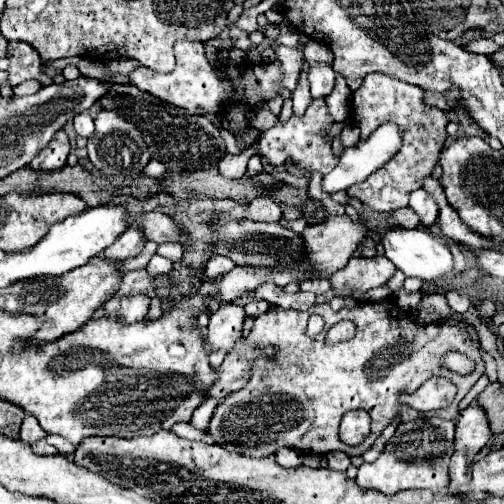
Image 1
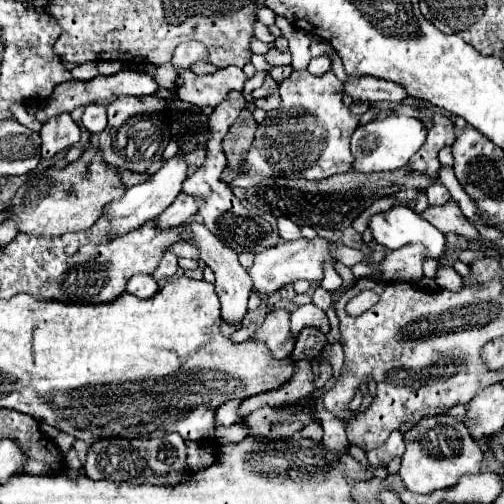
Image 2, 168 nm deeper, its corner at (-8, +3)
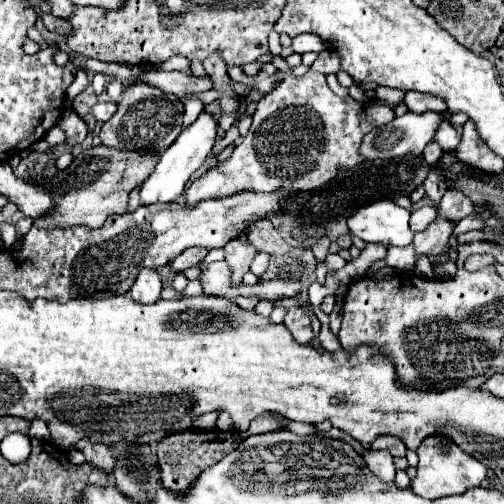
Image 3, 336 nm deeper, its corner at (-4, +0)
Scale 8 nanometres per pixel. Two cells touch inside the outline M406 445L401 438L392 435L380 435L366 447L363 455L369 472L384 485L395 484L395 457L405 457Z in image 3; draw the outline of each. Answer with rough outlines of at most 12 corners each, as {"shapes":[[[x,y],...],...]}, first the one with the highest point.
{"shapes":[[[380,435],[366,448],[387,450],[393,457],[405,457],[402,439]],[[366,448],[369,472],[384,485],[395,484],[395,457],[387,450]]]}

